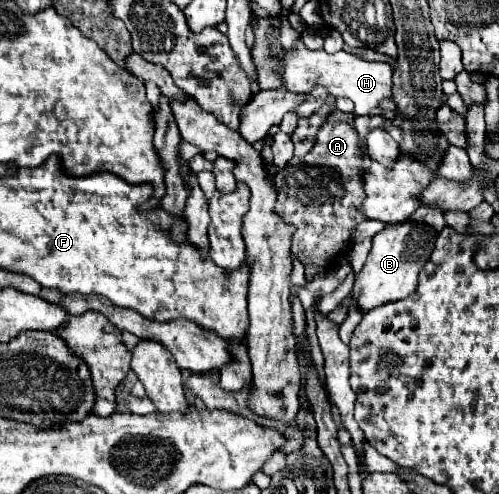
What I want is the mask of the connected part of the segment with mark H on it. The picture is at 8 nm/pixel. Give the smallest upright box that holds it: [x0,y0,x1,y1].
[283,41,393,115]

